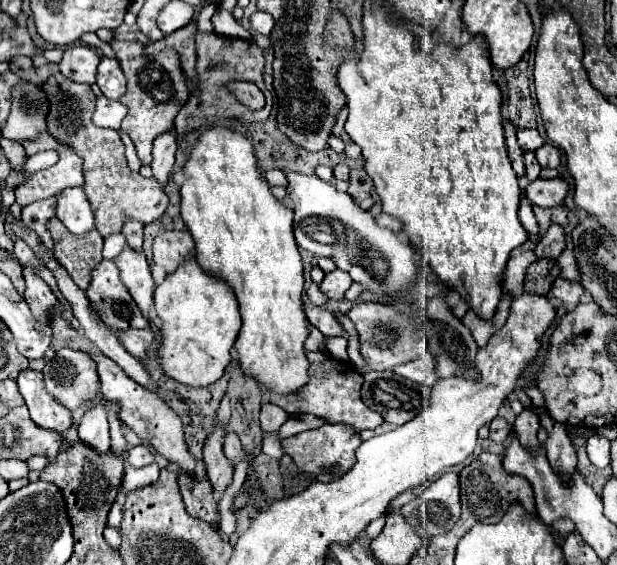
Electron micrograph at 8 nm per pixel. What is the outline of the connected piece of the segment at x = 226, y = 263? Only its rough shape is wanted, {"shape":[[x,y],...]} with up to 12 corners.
{"shape":[[206,130],[184,164],[196,262],[238,300],[236,354],[308,382],[292,212],[252,144]]}

